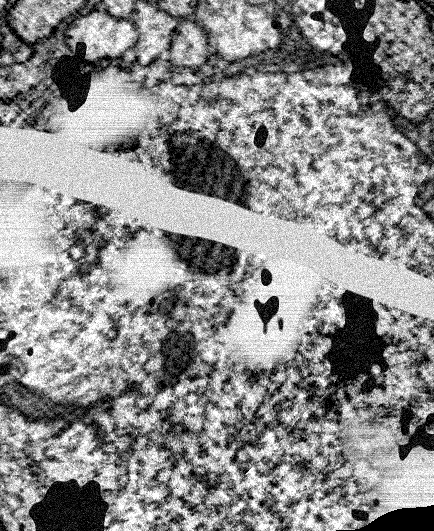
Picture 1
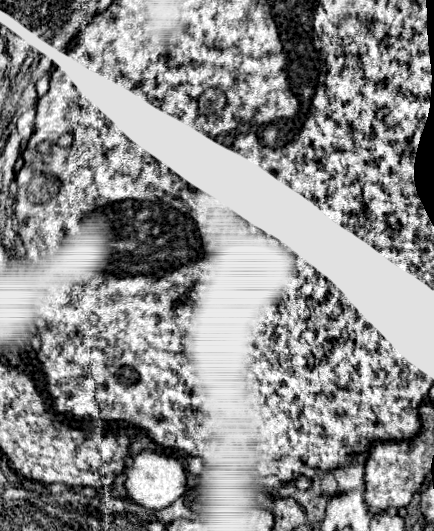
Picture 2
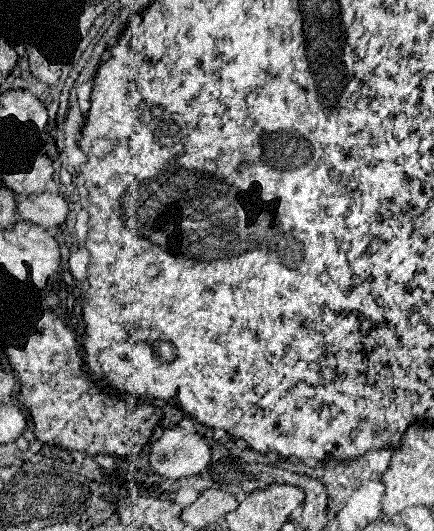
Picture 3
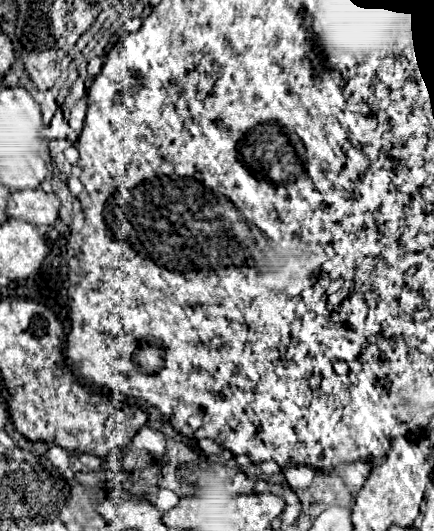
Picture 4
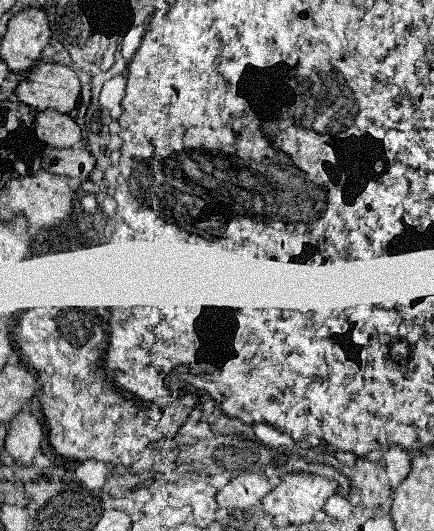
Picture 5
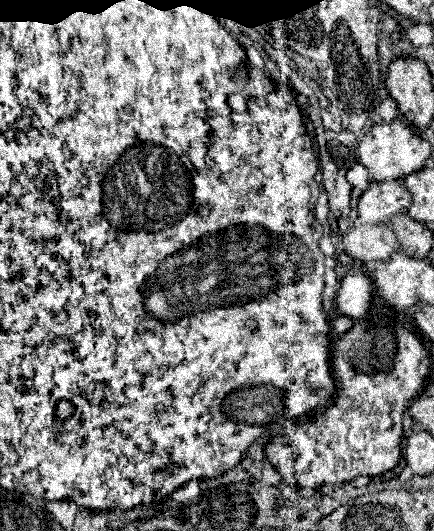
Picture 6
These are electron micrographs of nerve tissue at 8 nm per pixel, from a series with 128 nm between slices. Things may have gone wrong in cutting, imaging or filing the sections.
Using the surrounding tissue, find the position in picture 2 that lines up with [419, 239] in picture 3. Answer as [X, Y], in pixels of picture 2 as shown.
[394, 219]

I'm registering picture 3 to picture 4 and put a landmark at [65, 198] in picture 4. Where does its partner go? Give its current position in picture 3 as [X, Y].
[75, 196]

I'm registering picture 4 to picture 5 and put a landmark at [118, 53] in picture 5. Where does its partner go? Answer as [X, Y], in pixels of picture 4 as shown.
[83, 77]

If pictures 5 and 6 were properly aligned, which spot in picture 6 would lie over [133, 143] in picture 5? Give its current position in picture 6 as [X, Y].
[309, 217]

